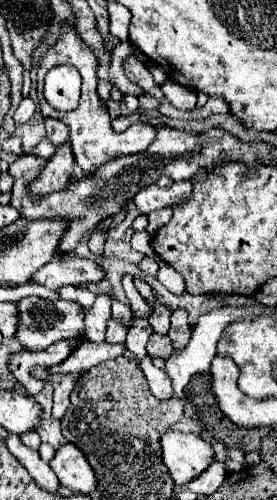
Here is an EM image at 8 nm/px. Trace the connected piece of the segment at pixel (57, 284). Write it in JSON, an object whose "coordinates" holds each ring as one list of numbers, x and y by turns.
{"coordinates":[[57,252,49,264,45,264,41,270,33,274,31,280,51,290,57,290,69,284,77,286,77,284,99,282,103,278,105,278,105,270,95,260]]}

